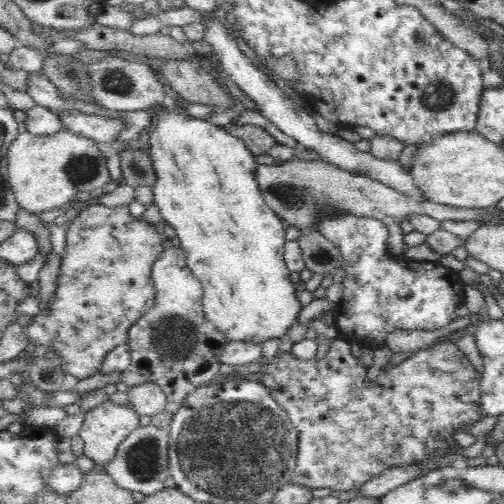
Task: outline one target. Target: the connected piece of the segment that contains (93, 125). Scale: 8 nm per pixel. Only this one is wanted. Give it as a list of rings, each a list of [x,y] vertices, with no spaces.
[[[71,108],[58,114],[66,129],[100,142],[110,142],[118,136],[127,124],[119,118],[110,119],[96,114],[87,115]]]

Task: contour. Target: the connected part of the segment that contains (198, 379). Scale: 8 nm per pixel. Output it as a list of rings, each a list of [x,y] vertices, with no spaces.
[[[180,247],[166,248],[158,261],[152,264],[151,270],[156,288],[155,306],[129,330],[127,343],[130,346],[131,366],[127,370],[140,373],[149,382],[158,385],[167,396],[167,404],[173,408],[182,405],[188,395],[210,384],[218,376],[221,366],[219,356],[230,340],[206,319],[201,283],[188,269],[186,254]]]

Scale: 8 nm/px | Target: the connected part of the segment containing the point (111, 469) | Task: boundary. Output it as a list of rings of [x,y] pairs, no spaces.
[[[140,425],[126,440],[118,446],[118,452],[112,462],[104,465],[102,472],[112,475],[119,487],[145,495],[156,494],[164,488],[169,476],[169,430],[155,425]]]

